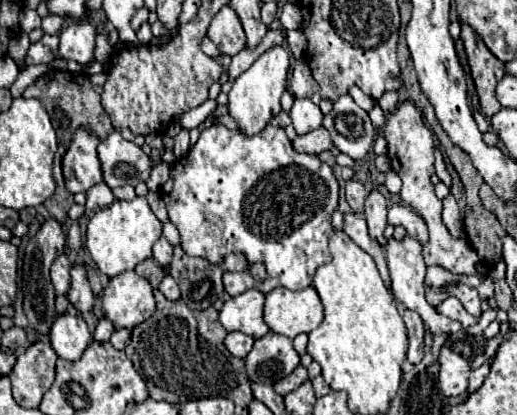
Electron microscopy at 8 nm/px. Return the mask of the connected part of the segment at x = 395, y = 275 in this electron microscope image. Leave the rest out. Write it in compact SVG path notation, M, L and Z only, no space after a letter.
M405 235L405 239L397 241L395 237L389 237L387 241L387 263L389 263L389 271L391 271L391 283L393 283L393 297L405 307L405 309L413 309L417 311L423 321L425 321L425 329L431 333L454 333L463 329L461 323L455 320L447 319L443 315L439 315L433 305L427 303L425 299L425 263L421 257L421 243L409 235Z

